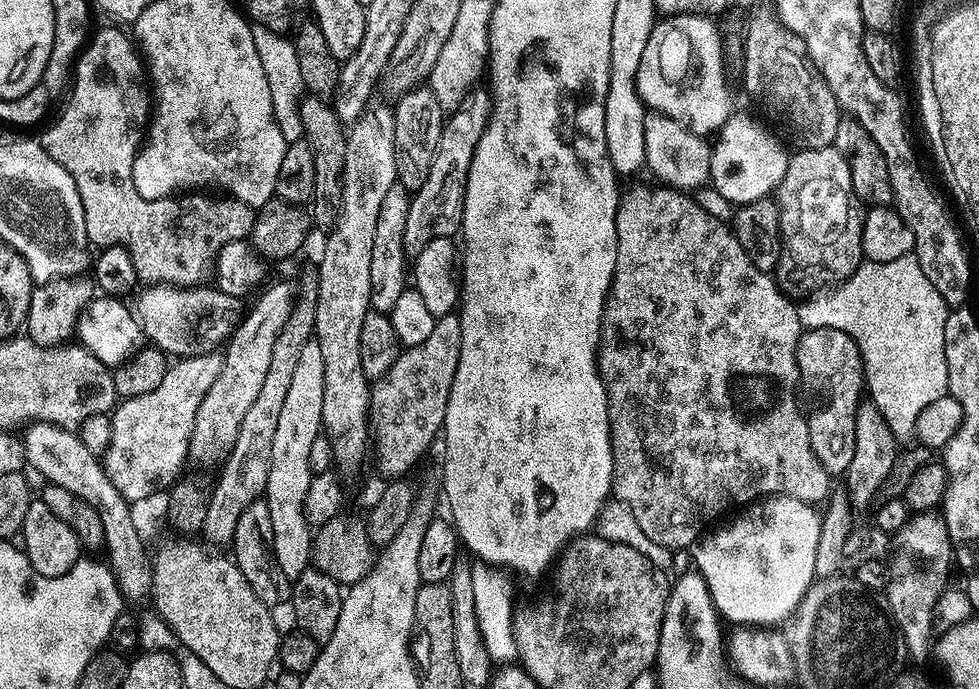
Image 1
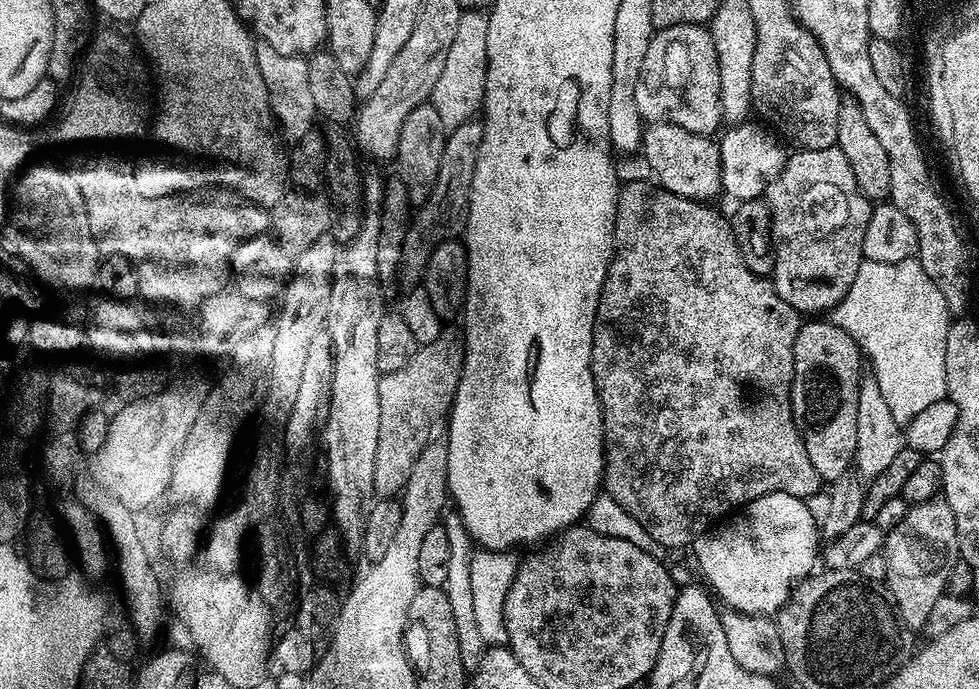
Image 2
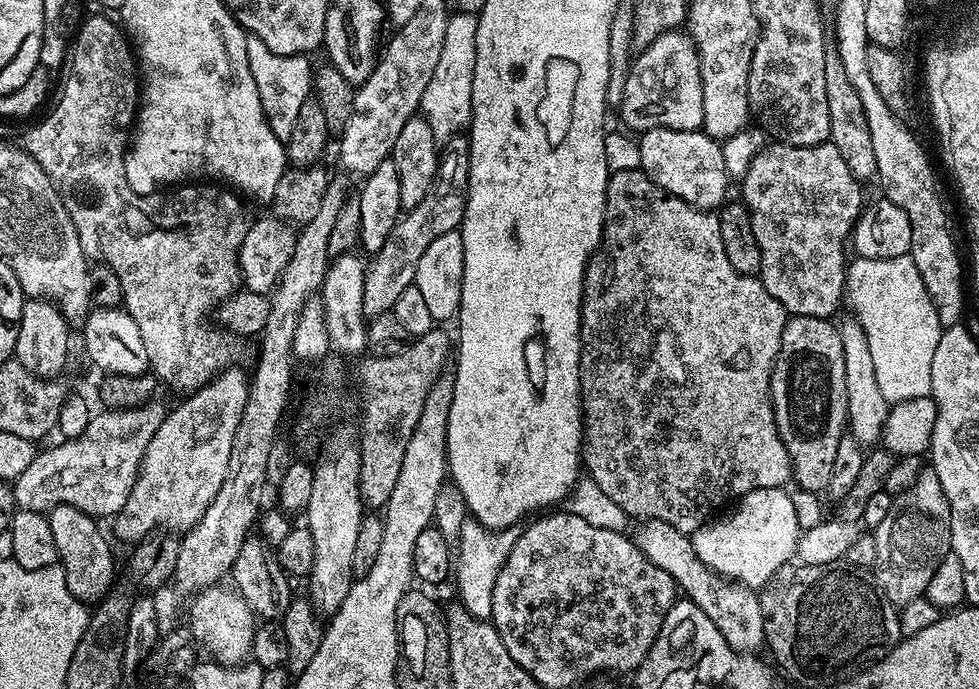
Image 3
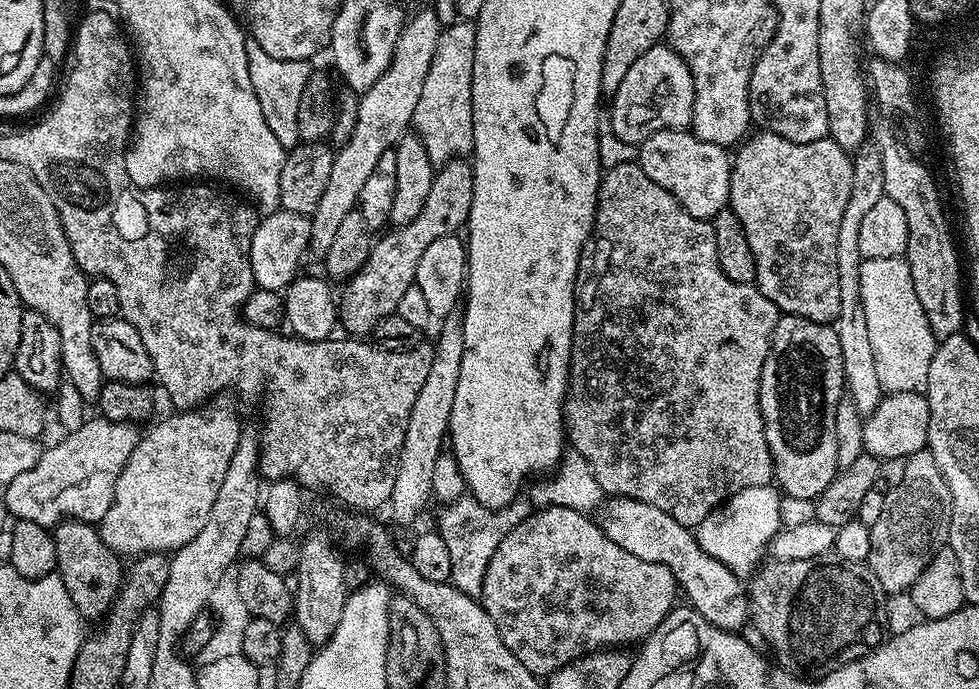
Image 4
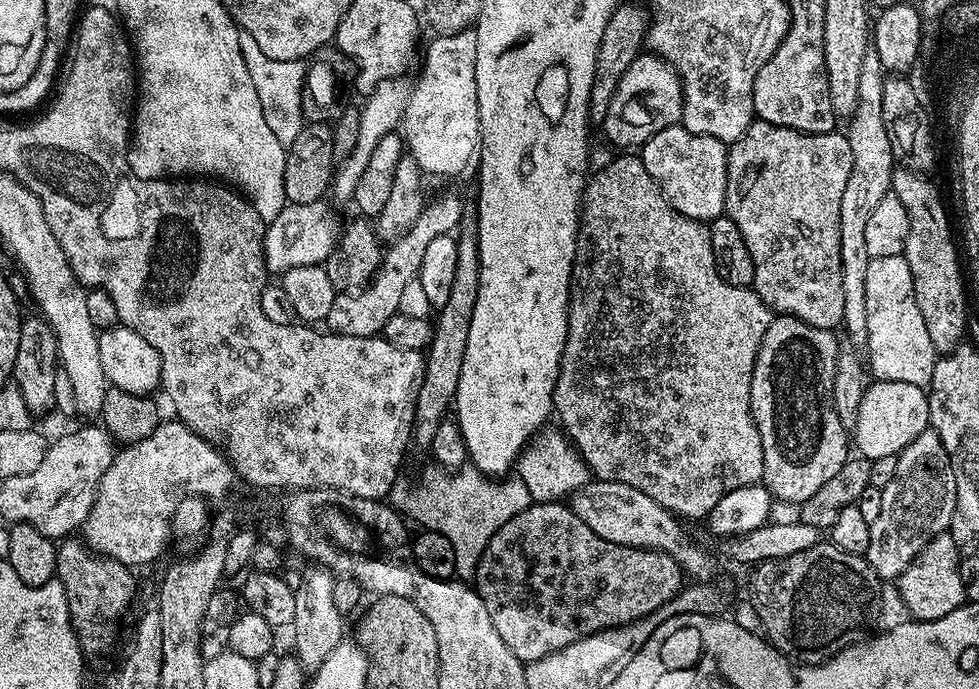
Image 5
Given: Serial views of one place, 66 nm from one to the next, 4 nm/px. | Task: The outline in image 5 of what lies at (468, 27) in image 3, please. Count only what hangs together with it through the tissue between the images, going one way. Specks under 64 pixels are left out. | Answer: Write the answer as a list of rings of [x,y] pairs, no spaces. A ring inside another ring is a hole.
[[[469,27],[462,30],[458,34],[450,34],[449,36],[436,36],[428,44],[428,49],[424,52],[424,69],[420,72],[420,77],[417,78],[416,84],[411,85],[408,93],[408,105],[404,111],[402,121],[402,139],[406,145],[407,155],[414,158],[414,162],[418,162],[421,172],[432,176],[456,176],[459,172],[464,172],[468,168],[468,163],[475,161],[478,156],[480,146],[480,119],[478,118],[478,90],[474,82],[474,62],[476,61],[476,51],[478,50],[478,38],[476,37],[475,27]]]

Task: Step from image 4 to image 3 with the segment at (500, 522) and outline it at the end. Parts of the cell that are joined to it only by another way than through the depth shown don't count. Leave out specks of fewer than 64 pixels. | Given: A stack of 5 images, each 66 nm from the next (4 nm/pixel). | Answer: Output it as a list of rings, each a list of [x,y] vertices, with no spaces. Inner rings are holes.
[[[471,518],[462,525],[454,552],[452,578],[456,580],[461,607],[476,619],[486,620],[492,615],[494,582],[519,533],[514,526],[503,530],[488,529]]]

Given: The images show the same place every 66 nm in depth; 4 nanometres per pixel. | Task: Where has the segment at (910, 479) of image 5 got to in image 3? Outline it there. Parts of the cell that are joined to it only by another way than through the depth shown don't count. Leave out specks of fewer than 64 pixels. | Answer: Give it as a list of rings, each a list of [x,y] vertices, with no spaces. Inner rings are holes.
[[[924,466],[920,469],[917,475],[917,480],[909,486],[905,492],[897,495],[893,499],[890,506],[890,514],[886,514],[886,518],[882,518],[882,522],[874,529],[874,535],[876,537],[876,563],[874,565],[874,579],[876,581],[876,587],[880,589],[880,595],[884,597],[885,601],[889,605],[897,606],[896,604],[908,604],[911,600],[916,600],[925,595],[930,584],[930,578],[934,578],[934,570],[938,570],[938,566],[942,562],[942,558],[952,547],[952,535],[950,534],[950,506],[948,505],[948,499],[944,497],[944,491],[942,490],[942,482],[938,482],[938,474],[932,469],[931,466]]]

